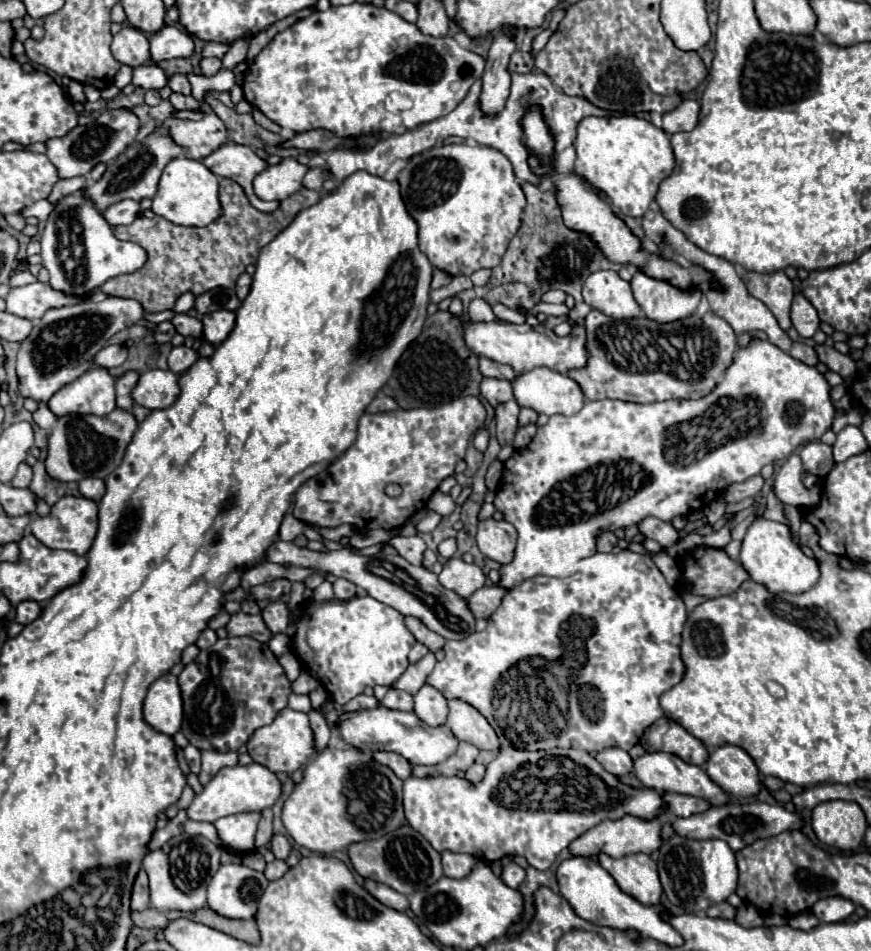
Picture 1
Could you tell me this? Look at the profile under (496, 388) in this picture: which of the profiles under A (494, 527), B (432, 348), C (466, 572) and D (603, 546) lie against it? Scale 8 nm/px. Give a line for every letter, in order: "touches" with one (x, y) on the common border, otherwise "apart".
A: apart
B: touches (480, 389)
C: apart
D: apart

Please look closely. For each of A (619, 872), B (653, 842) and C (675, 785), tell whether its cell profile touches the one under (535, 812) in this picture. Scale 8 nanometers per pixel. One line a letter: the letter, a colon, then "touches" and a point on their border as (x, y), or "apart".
A: apart
B: touches (613, 819)
C: touches (651, 788)

